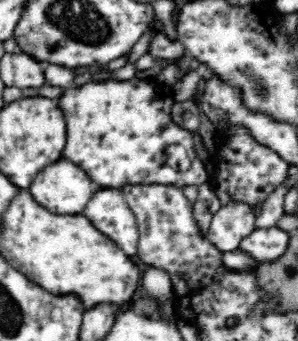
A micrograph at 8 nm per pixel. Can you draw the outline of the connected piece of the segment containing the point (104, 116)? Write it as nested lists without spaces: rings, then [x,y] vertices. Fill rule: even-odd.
[[[135,77],[128,81],[86,83],[80,89],[66,91],[60,99],[68,123],[68,143],[64,157],[80,165],[92,181],[104,187],[124,185],[168,185],[181,190],[188,185],[202,185],[208,181],[206,163],[195,149],[192,132],[176,125],[172,108],[176,103],[168,89],[156,80]],[[136,97],[150,97],[154,101],[136,101]],[[182,145],[188,153],[191,168],[180,172],[168,163],[168,148]]]

